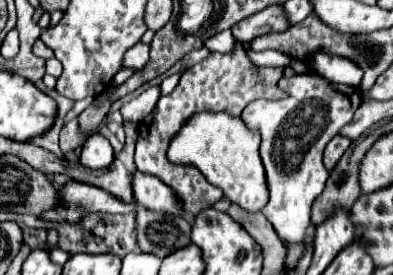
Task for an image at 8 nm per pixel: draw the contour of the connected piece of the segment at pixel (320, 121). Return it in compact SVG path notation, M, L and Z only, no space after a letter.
M296 74L278 82L290 96L284 100L254 100L242 112L242 120L260 130L262 146L260 158L266 170L266 184L270 200L262 208L276 234L288 246L302 244L306 228L310 226L310 206L324 190L328 170L322 164L326 144L348 124L354 116L352 102L346 94L338 92L326 78L318 74Z

